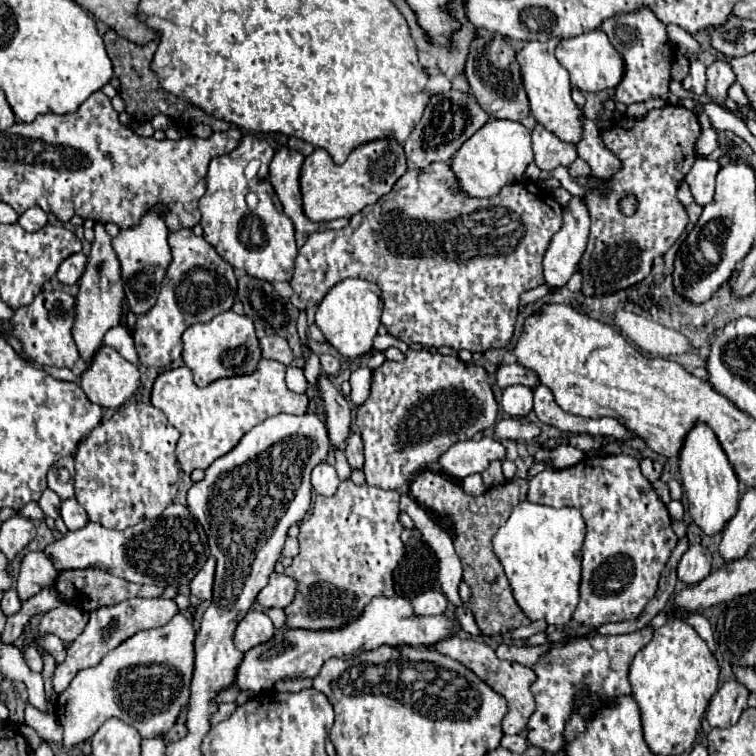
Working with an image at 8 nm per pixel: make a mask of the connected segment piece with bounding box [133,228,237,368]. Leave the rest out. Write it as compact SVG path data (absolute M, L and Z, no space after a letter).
M183 228L169 236L169 246L173 260L161 284L161 296L147 314L137 318L133 330L135 348L143 366L163 368L175 364L181 358L183 332L197 322L209 322L213 316L229 310L235 302L235 272L205 238Z

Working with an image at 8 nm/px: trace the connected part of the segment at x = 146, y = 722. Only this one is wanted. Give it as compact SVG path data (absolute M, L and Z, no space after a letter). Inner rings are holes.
M177 614L161 628L137 632L109 652L95 668L81 670L55 704L55 716L65 730L63 746L73 748L83 744L113 716L133 726L143 738L169 732L189 702L193 638L195 630L191 622L183 614Z

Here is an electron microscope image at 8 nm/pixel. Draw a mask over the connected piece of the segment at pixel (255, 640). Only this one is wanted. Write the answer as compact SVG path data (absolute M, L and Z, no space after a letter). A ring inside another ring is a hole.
M251 610L247 612L247 616L239 622L237 630L235 630L235 648L241 652L247 652L249 648L267 642L273 636L275 628L269 620L269 616L261 610Z

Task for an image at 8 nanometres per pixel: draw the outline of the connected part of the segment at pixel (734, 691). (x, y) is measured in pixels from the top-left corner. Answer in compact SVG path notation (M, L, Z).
M737 680L725 682L709 702L707 722L713 728L715 726L727 728L727 726L735 724L739 720L741 712L747 708L749 696L751 696L751 692L745 684L741 684Z

